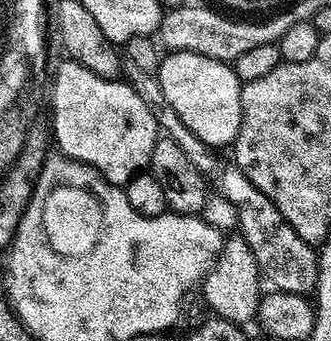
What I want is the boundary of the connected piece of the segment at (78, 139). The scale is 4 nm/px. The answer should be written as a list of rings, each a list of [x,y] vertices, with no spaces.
[[[73,60],[55,72],[52,138],[65,157],[96,168],[112,185],[125,187],[149,167],[159,137],[158,122],[129,82],[101,78]]]

